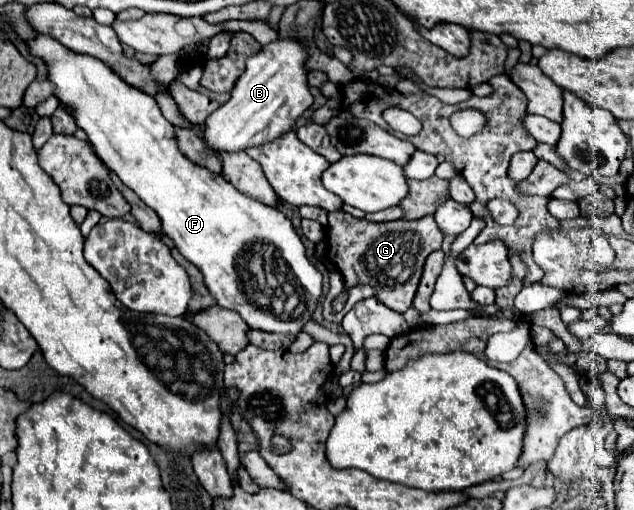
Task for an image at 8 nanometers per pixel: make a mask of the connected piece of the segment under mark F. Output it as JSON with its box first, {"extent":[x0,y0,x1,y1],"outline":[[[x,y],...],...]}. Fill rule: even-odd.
{"extent":[30,34,322,336],"outline":[[[44,34],[30,42],[30,54],[46,60],[48,78],[56,86],[56,98],[60,98],[68,108],[74,110],[76,124],[88,134],[88,142],[96,156],[110,170],[114,170],[118,178],[140,196],[144,204],[148,204],[158,214],[162,222],[162,232],[174,242],[180,254],[202,272],[204,284],[208,292],[212,292],[216,304],[220,308],[238,312],[252,330],[284,336],[296,336],[298,332],[302,332],[304,324],[312,320],[322,298],[322,274],[308,262],[304,244],[292,228],[292,222],[280,210],[238,192],[220,174],[214,174],[184,158],[176,146],[174,126],[162,116],[156,100],[126,84],[102,60],[96,60],[94,56],[76,54]],[[236,264],[246,264],[248,272],[254,274],[258,288],[262,288],[272,300],[270,308],[262,308],[248,300]]]}

